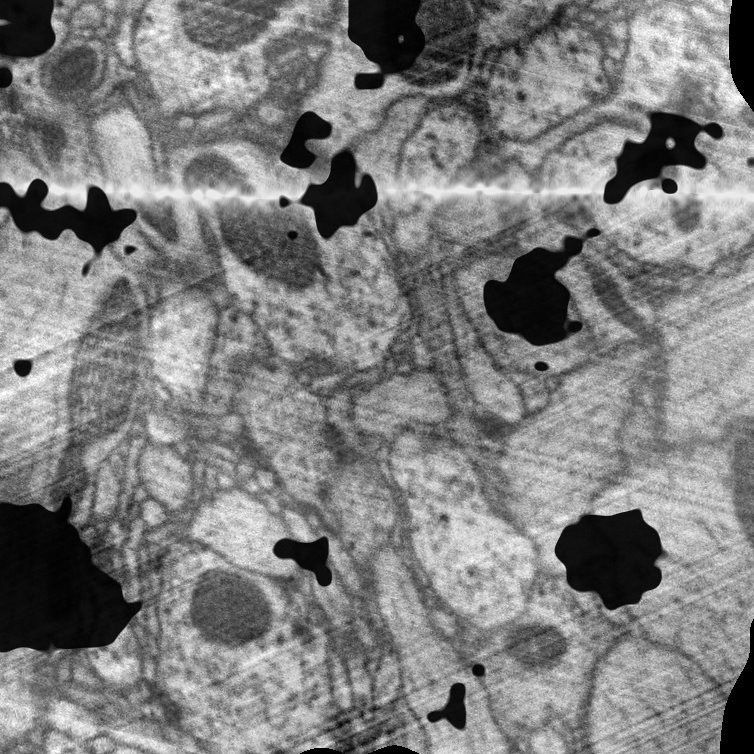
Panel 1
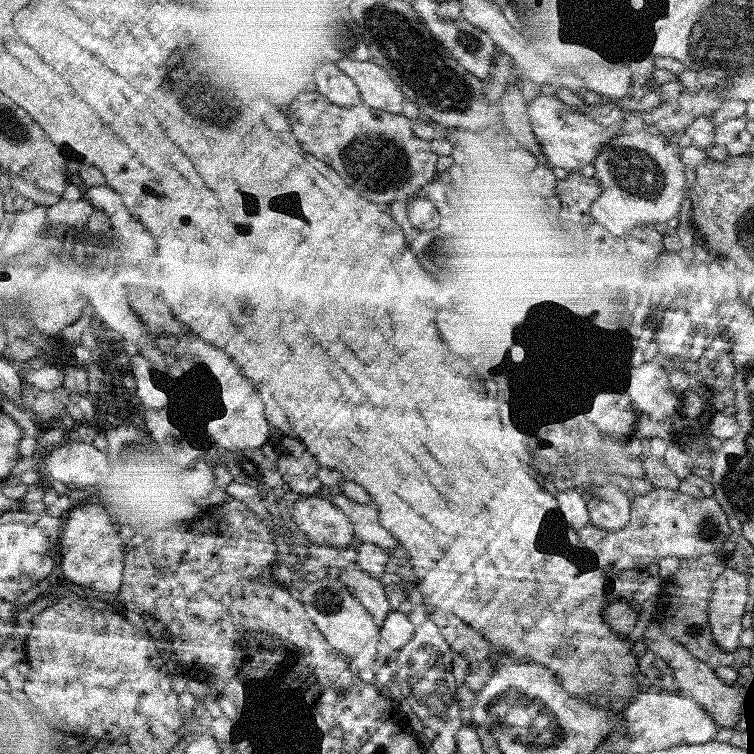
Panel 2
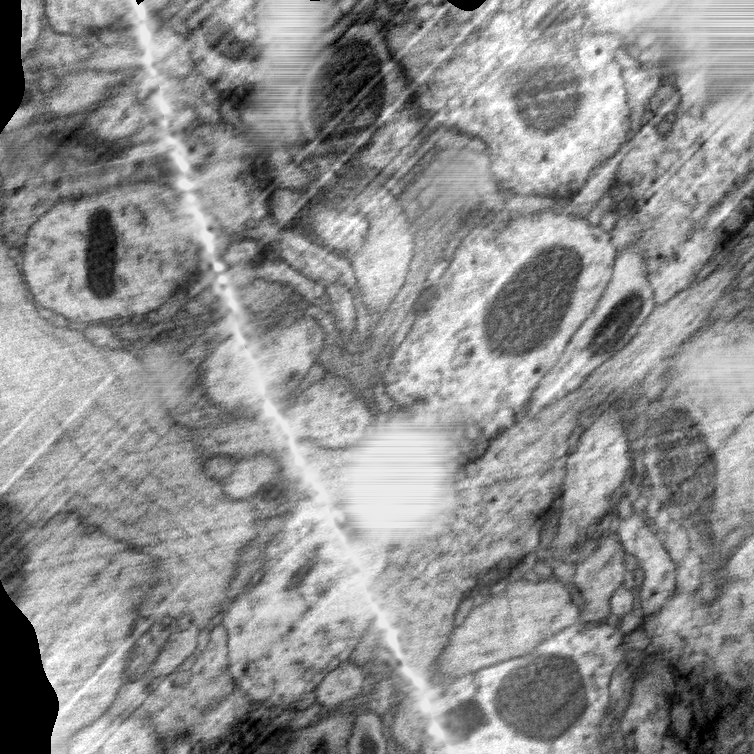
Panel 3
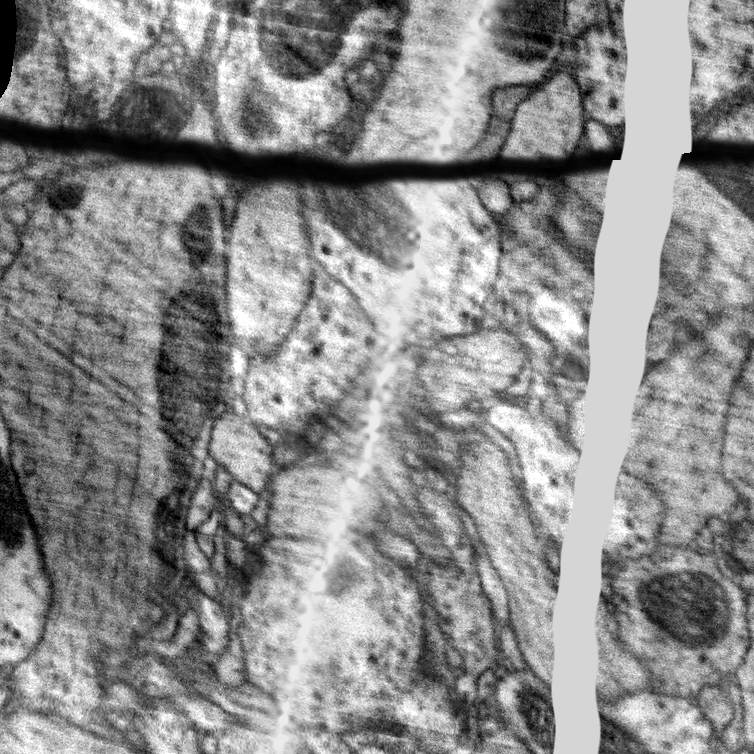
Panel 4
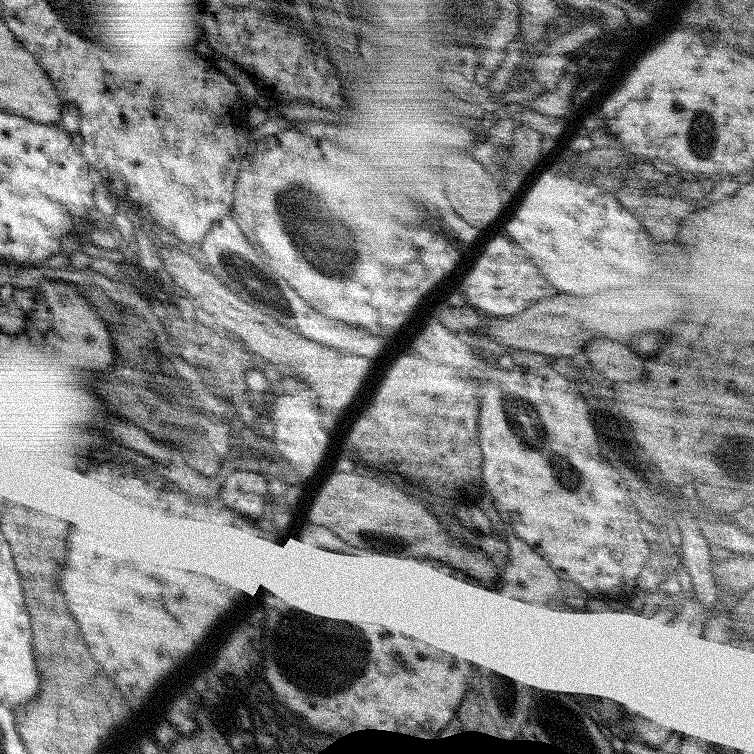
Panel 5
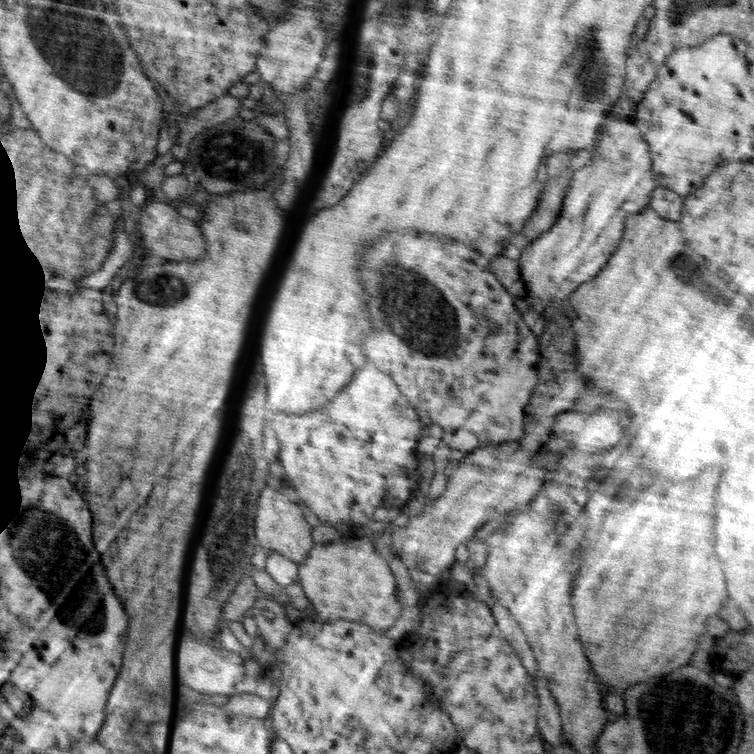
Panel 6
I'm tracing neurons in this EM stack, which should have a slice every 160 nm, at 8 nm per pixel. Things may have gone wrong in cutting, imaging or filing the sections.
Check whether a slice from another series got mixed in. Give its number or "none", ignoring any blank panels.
2

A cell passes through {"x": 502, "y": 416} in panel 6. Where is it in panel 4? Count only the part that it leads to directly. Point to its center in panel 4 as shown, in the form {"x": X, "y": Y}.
{"x": 389, "y": 221}

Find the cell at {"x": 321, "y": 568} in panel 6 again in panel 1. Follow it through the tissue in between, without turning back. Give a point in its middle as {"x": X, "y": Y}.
{"x": 236, "y": 523}

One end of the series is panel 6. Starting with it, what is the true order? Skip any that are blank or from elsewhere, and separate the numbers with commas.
6, 4, 1, 3, 5

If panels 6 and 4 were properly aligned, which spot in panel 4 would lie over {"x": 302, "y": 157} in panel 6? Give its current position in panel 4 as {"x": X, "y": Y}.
{"x": 197, "y": 118}

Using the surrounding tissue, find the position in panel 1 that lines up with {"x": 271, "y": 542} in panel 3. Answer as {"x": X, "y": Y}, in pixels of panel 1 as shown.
{"x": 503, "y": 479}

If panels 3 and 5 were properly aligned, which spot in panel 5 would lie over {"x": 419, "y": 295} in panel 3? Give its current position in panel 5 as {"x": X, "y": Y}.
{"x": 434, "y": 211}

